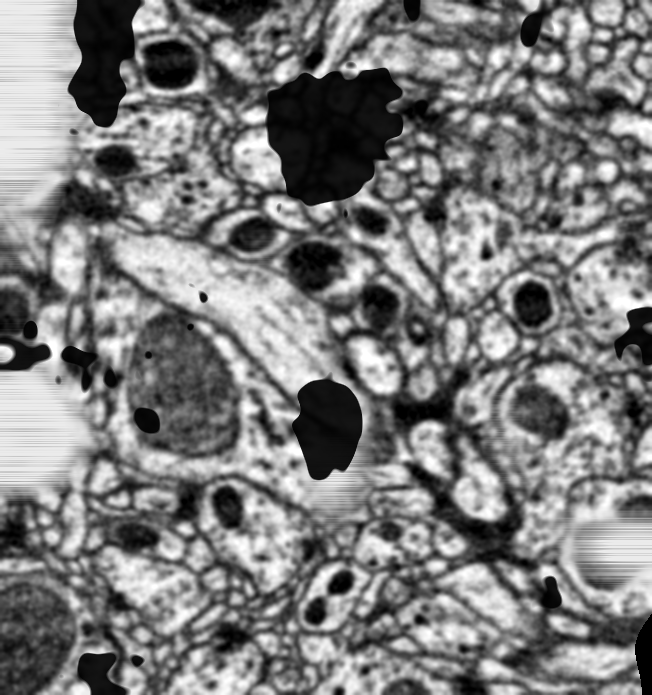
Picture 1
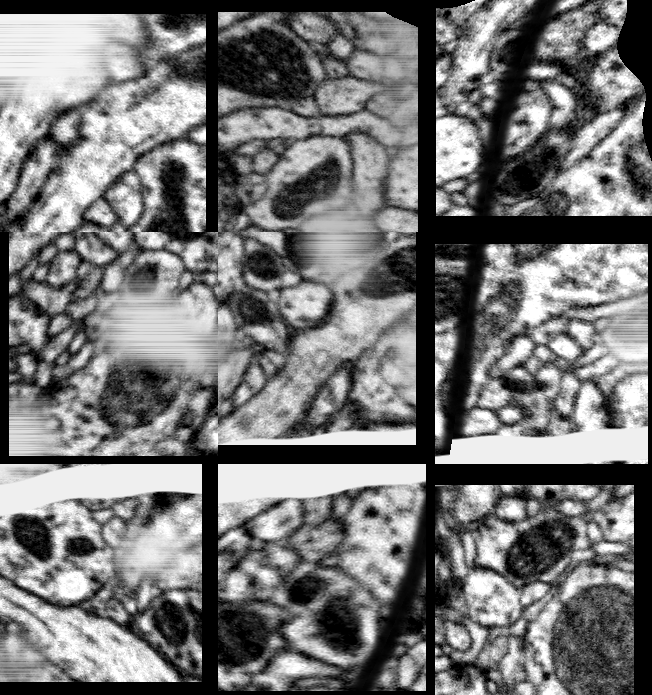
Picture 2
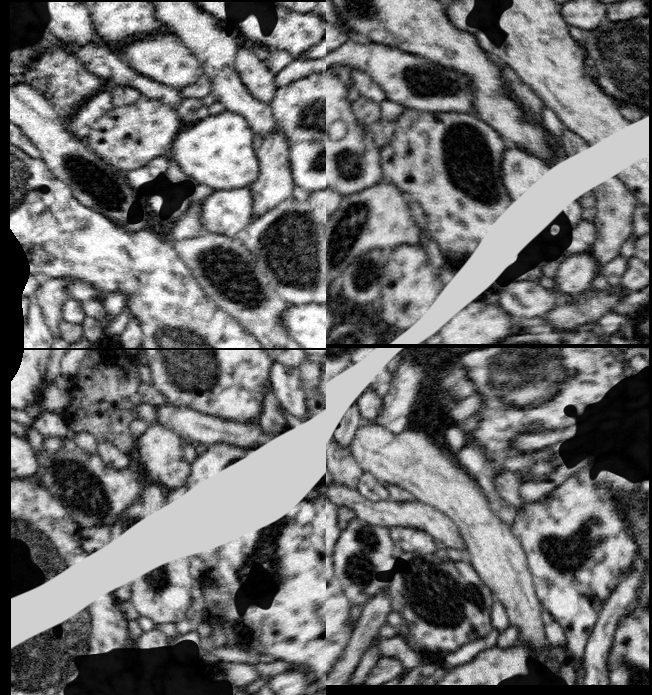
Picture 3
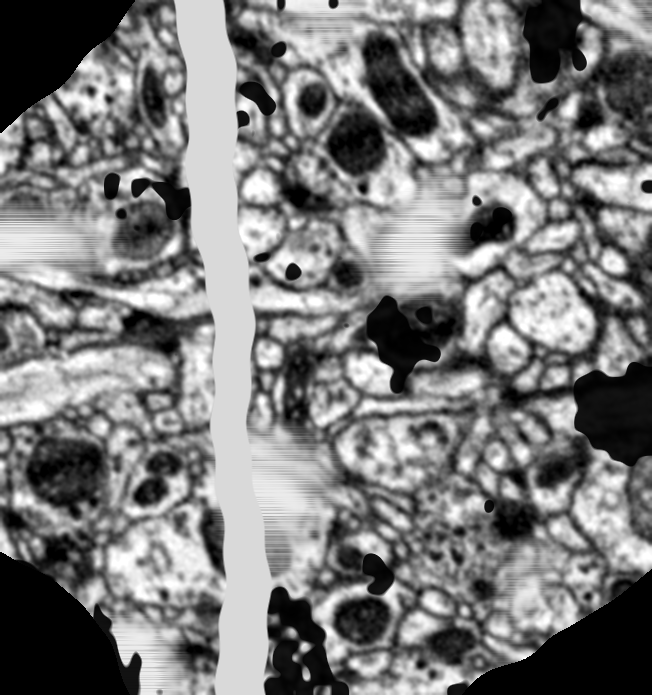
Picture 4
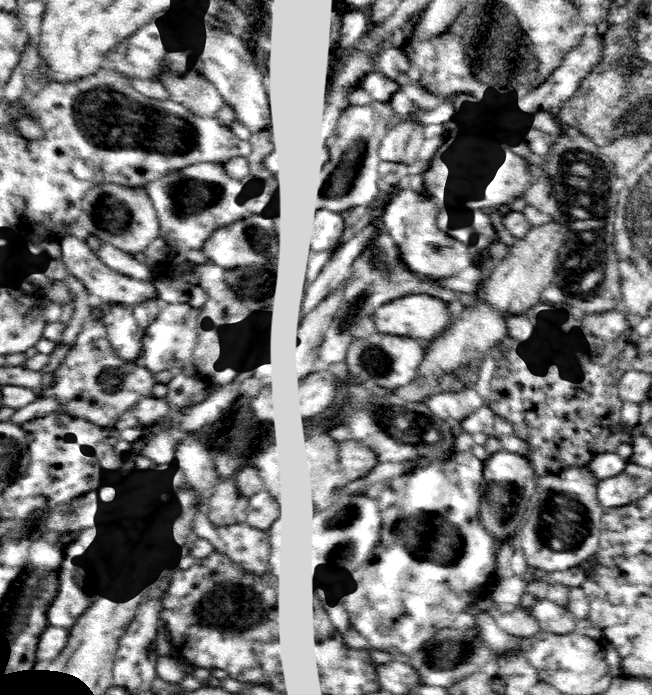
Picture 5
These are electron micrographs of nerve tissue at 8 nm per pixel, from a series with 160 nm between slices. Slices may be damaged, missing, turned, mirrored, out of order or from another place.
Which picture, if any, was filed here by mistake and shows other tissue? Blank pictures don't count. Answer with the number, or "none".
none

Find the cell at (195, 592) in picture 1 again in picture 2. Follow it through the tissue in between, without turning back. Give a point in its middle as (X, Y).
(488, 598)

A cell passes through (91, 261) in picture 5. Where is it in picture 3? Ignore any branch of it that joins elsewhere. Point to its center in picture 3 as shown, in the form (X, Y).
(615, 200)

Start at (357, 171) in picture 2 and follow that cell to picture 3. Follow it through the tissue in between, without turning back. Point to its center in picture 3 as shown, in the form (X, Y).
(273, 184)

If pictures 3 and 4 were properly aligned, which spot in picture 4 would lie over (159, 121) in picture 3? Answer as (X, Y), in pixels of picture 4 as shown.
(608, 315)

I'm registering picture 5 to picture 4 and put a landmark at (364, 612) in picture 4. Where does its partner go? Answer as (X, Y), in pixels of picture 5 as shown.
(554, 526)

